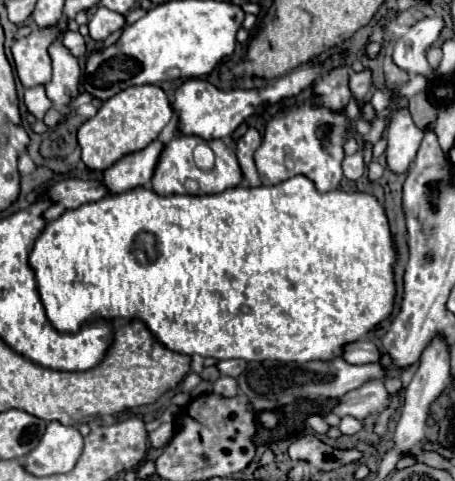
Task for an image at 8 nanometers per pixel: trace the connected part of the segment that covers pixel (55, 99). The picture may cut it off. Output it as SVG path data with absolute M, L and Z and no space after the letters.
M55 42L49 48L49 56L53 60L53 78L45 86L47 98L53 102L55 108L67 108L79 96L79 80L81 80L81 66L69 50Z

